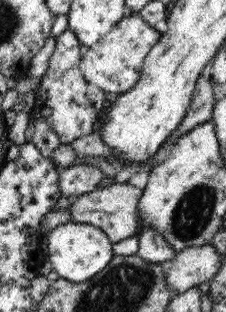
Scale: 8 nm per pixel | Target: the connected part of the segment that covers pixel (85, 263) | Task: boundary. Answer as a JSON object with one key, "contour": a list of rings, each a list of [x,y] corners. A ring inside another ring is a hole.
{"contour":[[[66,223],[57,225],[48,235],[48,256],[50,267],[60,278],[70,282],[82,283],[88,281],[94,274],[100,273],[113,258],[113,244],[107,234],[86,223]]]}

